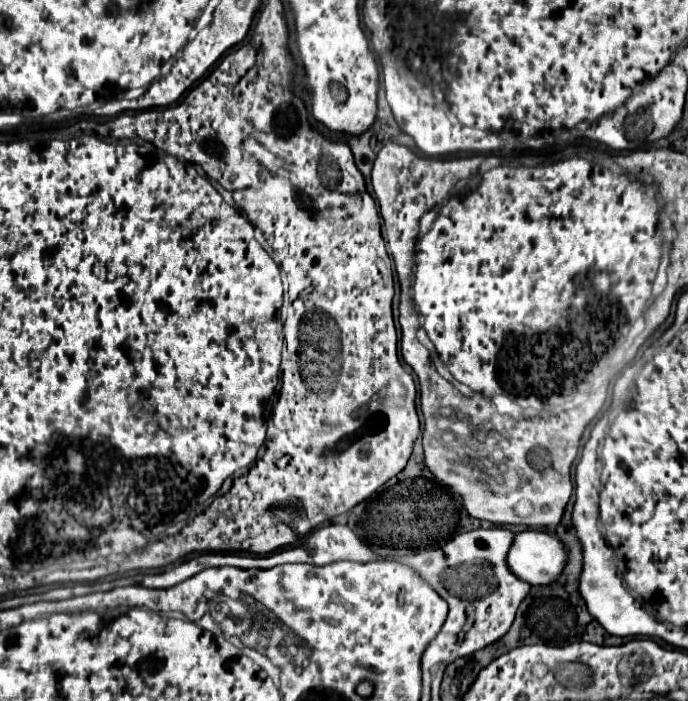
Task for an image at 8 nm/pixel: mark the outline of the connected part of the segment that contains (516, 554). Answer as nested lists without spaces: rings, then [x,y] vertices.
[[[523,531],[515,535],[507,561],[531,585],[551,585],[567,567],[567,547],[553,533]]]

